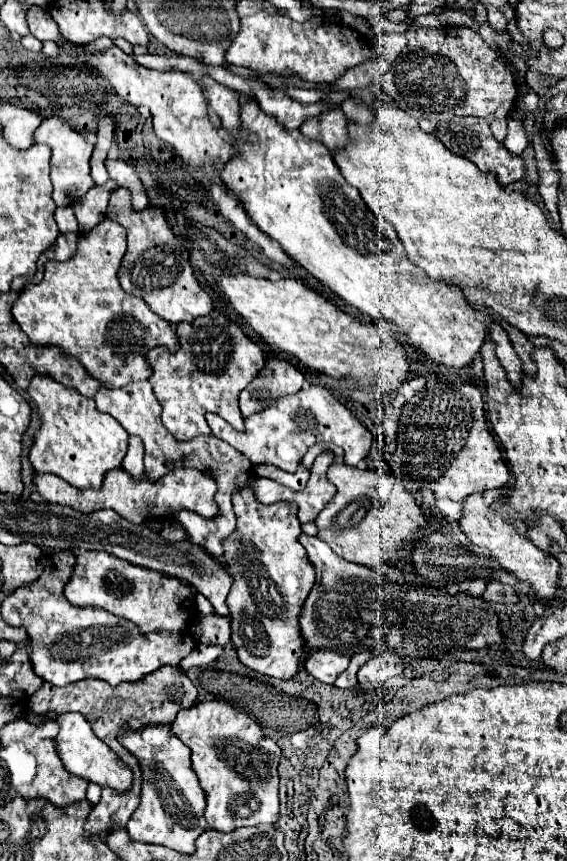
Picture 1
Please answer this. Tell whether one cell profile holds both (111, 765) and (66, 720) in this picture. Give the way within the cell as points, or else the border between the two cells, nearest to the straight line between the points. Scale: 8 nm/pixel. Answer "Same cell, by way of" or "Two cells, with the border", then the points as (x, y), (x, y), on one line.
Same cell, by way of (89, 753), (69, 734)

